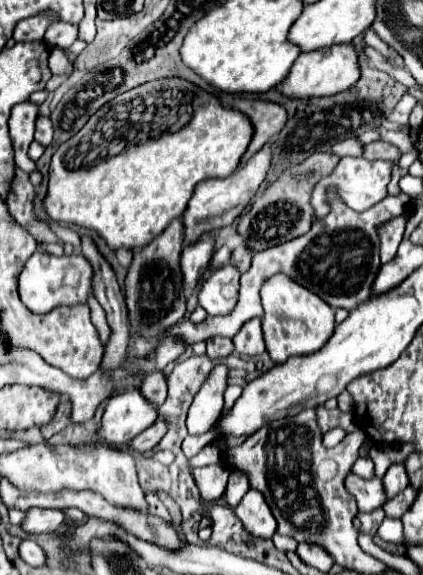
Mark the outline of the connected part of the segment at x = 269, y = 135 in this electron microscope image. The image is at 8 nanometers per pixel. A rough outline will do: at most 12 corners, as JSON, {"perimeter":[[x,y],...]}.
{"perimeter":[[233,101],[253,125],[243,167],[281,131],[287,113],[277,103]]}

